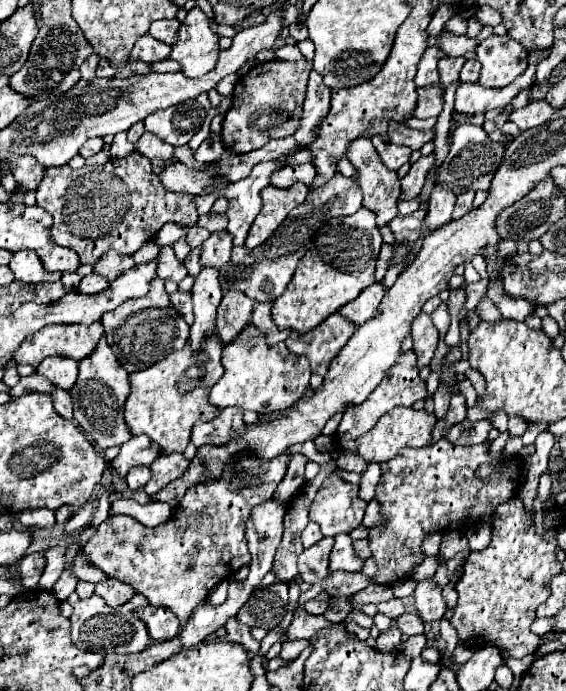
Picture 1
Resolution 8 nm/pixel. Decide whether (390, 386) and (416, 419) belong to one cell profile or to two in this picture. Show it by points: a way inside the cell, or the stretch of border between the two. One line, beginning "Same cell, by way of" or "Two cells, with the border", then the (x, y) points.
Two cells, with the border (357, 453), (355, 449), (356, 440), (360, 436), (367, 434), (370, 430), (373, 430), (378, 420), (381, 420), (384, 414), (397, 407), (412, 407)

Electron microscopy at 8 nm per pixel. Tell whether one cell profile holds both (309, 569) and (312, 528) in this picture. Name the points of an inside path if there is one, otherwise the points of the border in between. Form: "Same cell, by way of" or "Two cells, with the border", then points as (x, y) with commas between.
Two cells, with the border (305, 549), (310, 548), (310, 546), (314, 546), (314, 544), (317, 544), (320, 540), (322, 540), (322, 538), (325, 537)

